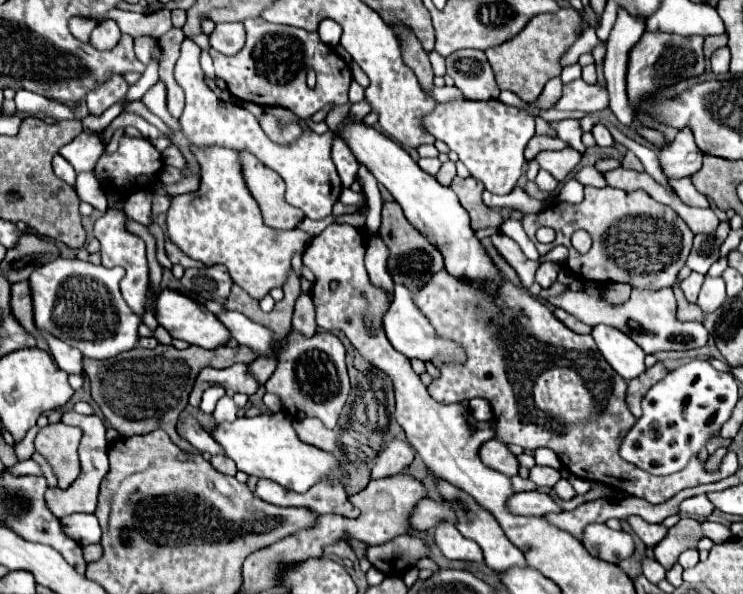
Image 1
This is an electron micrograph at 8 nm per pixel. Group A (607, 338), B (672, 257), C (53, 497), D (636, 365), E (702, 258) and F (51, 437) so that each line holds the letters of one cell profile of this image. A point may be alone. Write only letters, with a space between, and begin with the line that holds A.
A D
B
C
E
F

